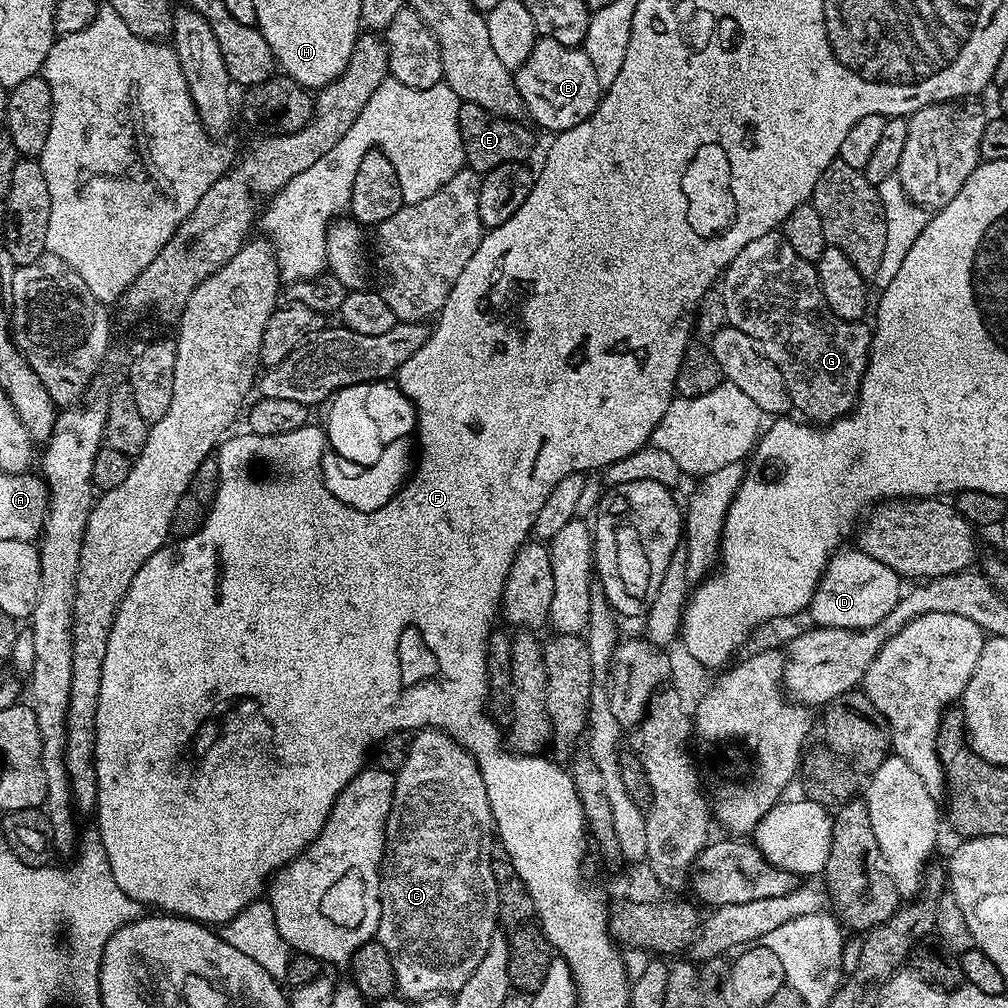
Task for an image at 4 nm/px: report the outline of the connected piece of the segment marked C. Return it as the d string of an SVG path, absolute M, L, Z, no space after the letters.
M417 731L411 737L406 762L402 762L399 772L395 773L395 778L394 798L390 806L388 821L384 827L384 859L380 862L380 921L375 939L385 947L386 954L389 955L389 966L395 980L395 991L405 1001L415 1002L424 1000L428 996L454 994L458 990L462 990L462 986L466 986L467 980L470 979L470 974L474 974L478 962L482 962L482 957L486 955L486 950L490 946L490 938L497 935L498 894L494 890L494 874L488 853L488 846L494 840L494 825L490 802L486 798L486 784L482 782L476 760L457 740L450 738L445 732Z

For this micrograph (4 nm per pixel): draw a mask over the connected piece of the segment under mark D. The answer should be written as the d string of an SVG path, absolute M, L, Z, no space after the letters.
M840 550L829 560L828 566L816 587L810 605L813 625L821 628L845 628L857 632L874 626L894 610L902 595L902 578L890 566L870 558L870 554L859 550Z

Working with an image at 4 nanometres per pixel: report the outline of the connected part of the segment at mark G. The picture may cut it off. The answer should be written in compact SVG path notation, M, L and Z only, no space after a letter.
M771 232L762 238L754 238L754 242L745 246L738 258L728 264L722 277L723 284L720 296L724 299L724 316L728 319L725 321L731 327L742 330L742 334L752 339L764 357L778 366L791 407L797 408L805 421L823 426L831 424L840 416L847 416L855 409L872 349L872 328L858 320L838 318L838 314L830 310L813 261L798 258L798 254L794 254L794 246L786 242L783 234Z

